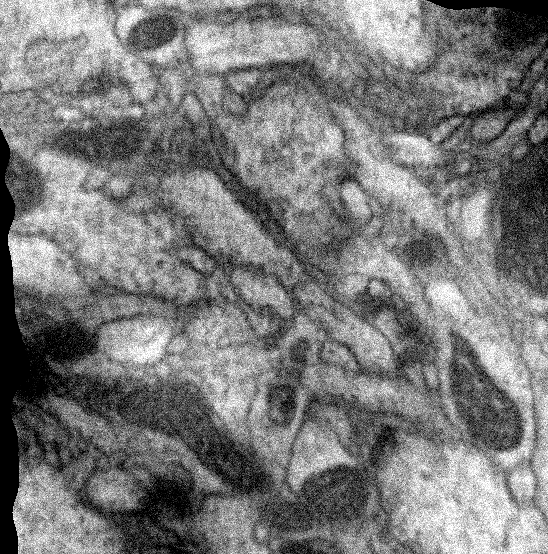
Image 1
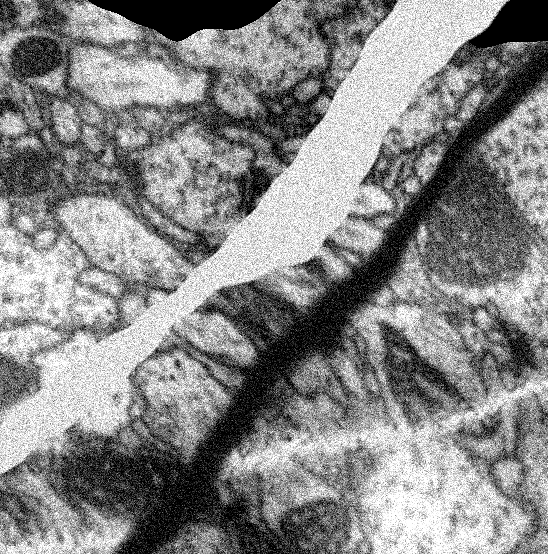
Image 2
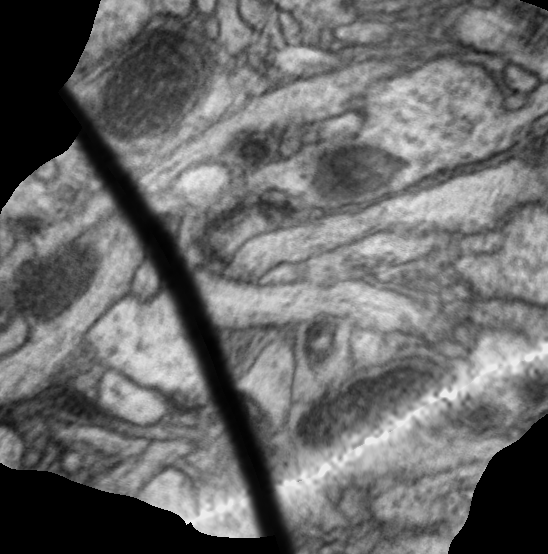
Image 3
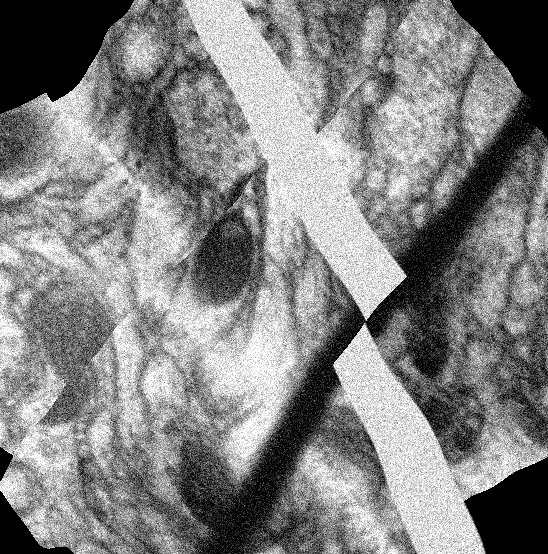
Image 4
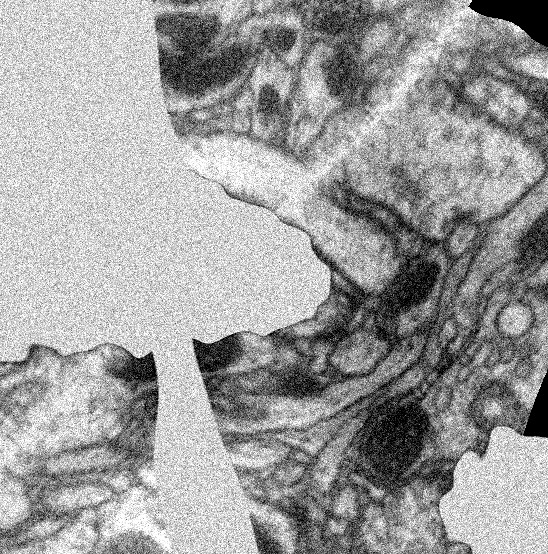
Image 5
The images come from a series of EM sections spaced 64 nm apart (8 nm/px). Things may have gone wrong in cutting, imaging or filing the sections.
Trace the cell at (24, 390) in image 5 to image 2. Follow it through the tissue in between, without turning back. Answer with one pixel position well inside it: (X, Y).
(132, 137)

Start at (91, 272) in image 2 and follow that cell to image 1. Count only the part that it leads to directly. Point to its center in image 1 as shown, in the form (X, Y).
(196, 259)

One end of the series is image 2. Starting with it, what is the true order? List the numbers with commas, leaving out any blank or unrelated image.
2, 1, 3, 4, 5

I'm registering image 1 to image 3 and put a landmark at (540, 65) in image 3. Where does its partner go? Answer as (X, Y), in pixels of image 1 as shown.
(230, 60)

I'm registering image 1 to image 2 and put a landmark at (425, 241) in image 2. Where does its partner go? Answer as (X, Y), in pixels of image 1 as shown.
(497, 242)

